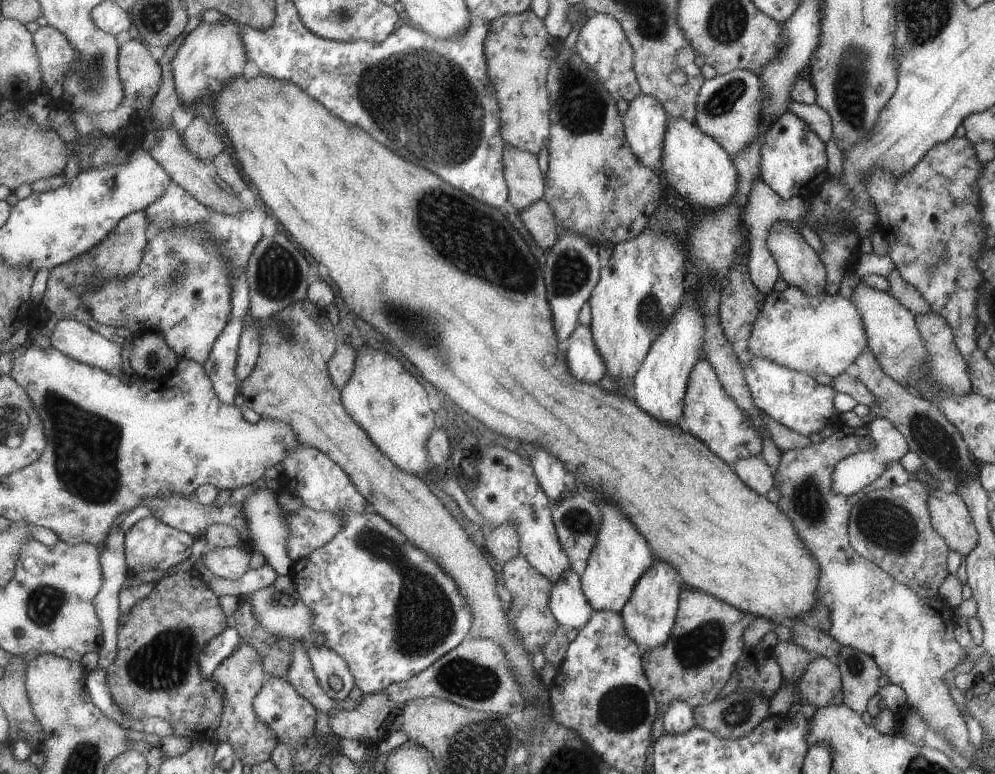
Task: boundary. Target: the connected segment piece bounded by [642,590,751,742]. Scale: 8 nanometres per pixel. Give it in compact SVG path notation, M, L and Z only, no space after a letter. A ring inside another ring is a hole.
M681 590L680 608L667 642L655 650L643 652L642 666L648 677L658 712L651 738L655 742L663 734L663 712L673 701L683 701L691 708L712 702L715 694L729 680L733 662L741 654L741 630L749 624L749 616L735 610L725 601L698 590Z

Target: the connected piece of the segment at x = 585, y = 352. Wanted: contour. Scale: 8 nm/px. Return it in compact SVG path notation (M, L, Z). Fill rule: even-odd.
M577 325L571 332L571 336L567 338L565 358L569 364L569 372L573 372L573 376L577 376L577 380L585 380L585 382L595 380L597 382L599 378L605 378L606 366L588 326Z

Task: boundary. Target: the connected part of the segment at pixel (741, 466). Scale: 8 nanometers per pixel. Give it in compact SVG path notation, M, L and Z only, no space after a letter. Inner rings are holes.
M760 455L741 457L731 467L748 488L753 489L758 495L765 495L774 485L772 468Z

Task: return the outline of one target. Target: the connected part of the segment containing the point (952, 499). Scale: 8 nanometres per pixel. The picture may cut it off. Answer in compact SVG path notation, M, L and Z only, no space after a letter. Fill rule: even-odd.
M941 489L930 490L927 501L928 513L932 516L932 527L944 537L945 544L948 544L949 548L966 557L976 547L979 538L966 504L955 493Z

